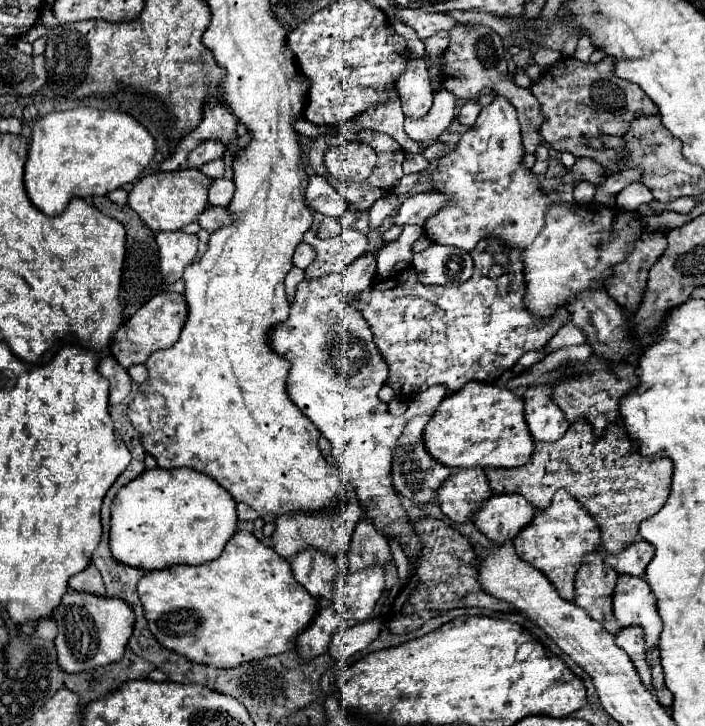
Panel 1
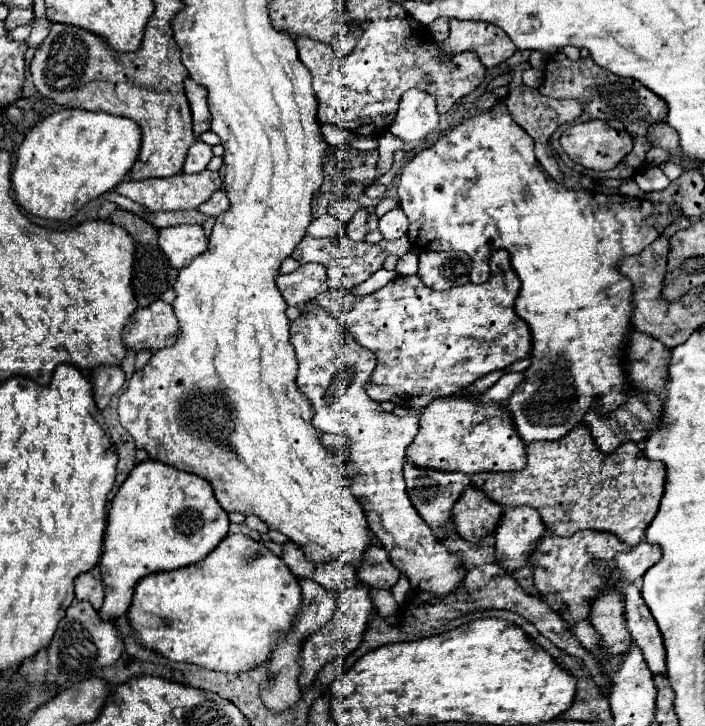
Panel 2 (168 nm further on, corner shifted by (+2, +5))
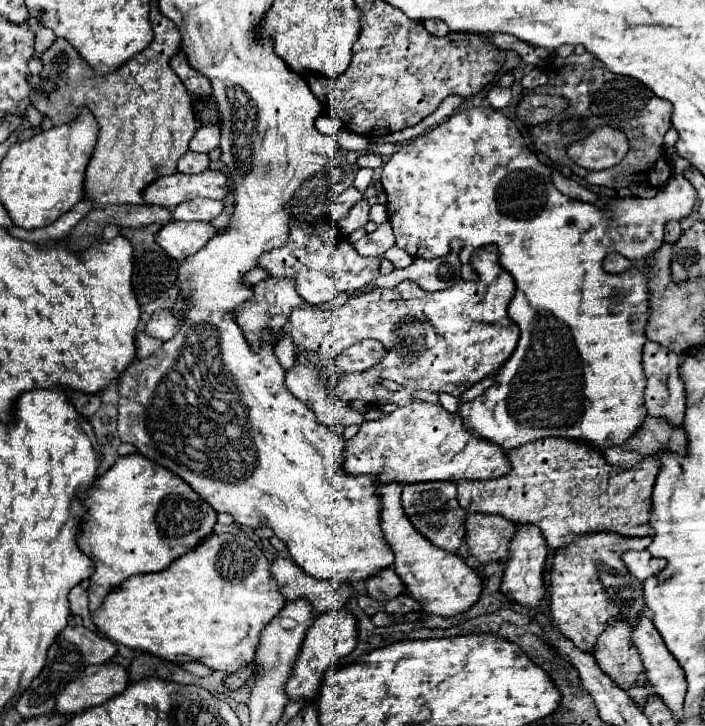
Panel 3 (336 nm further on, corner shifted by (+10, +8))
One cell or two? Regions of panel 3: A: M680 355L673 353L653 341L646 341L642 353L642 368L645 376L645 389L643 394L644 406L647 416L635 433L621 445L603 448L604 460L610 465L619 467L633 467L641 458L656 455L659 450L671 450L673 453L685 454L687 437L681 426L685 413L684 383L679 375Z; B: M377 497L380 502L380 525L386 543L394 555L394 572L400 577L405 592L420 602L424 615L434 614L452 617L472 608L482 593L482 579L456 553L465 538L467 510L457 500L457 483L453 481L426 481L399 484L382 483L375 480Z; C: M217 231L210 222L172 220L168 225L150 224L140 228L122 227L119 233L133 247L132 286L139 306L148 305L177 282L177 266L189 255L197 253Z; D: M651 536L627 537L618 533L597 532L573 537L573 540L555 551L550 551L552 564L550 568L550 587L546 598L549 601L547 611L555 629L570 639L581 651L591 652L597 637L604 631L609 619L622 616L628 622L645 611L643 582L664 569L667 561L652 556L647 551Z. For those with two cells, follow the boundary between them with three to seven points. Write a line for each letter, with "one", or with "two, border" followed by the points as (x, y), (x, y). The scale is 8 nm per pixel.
A: two, border (647, 414), (662, 416), (680, 426)
B: two, border (402, 485), (400, 504), (407, 519), (434, 545), (455, 554)
C: two, border (161, 226), (154, 235), (155, 242), (172, 258), (179, 261)
D: two, border (646, 550), (631, 549), (621, 556), (622, 564), (642, 582)

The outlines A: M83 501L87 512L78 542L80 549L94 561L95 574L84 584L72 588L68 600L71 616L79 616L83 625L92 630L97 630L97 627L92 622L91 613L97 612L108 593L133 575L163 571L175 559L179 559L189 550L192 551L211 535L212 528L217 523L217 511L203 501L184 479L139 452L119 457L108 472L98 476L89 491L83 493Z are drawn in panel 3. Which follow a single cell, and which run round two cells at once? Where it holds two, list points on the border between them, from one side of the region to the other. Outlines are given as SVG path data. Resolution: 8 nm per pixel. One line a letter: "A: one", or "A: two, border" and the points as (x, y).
A: two, border (84, 584), (88, 596), (88, 607), (91, 612)

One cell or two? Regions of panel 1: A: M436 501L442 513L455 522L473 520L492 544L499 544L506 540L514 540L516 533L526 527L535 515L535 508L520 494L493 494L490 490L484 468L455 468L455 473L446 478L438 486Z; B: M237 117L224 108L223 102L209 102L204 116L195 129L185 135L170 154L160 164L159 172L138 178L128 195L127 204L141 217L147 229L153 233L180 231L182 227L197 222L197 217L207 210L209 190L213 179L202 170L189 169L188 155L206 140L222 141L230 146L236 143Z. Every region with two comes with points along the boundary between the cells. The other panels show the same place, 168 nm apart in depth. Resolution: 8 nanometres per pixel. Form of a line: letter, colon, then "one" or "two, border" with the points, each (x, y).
A: two, border (492, 493), (477, 507), (472, 518)
B: two, border (188, 168), (173, 170), (159, 172)

